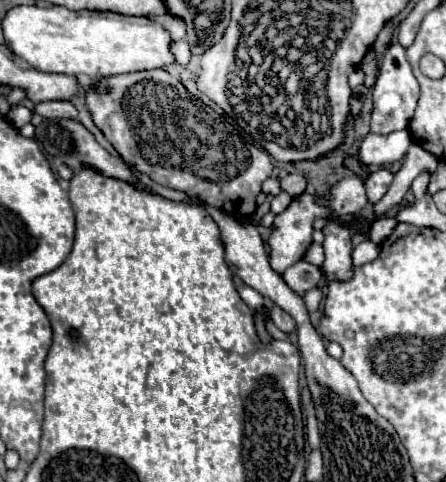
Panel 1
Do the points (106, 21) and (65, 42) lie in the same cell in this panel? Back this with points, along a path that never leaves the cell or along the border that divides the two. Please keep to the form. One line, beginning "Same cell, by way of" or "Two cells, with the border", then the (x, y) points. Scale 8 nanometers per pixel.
Same cell, by way of (86, 39)

